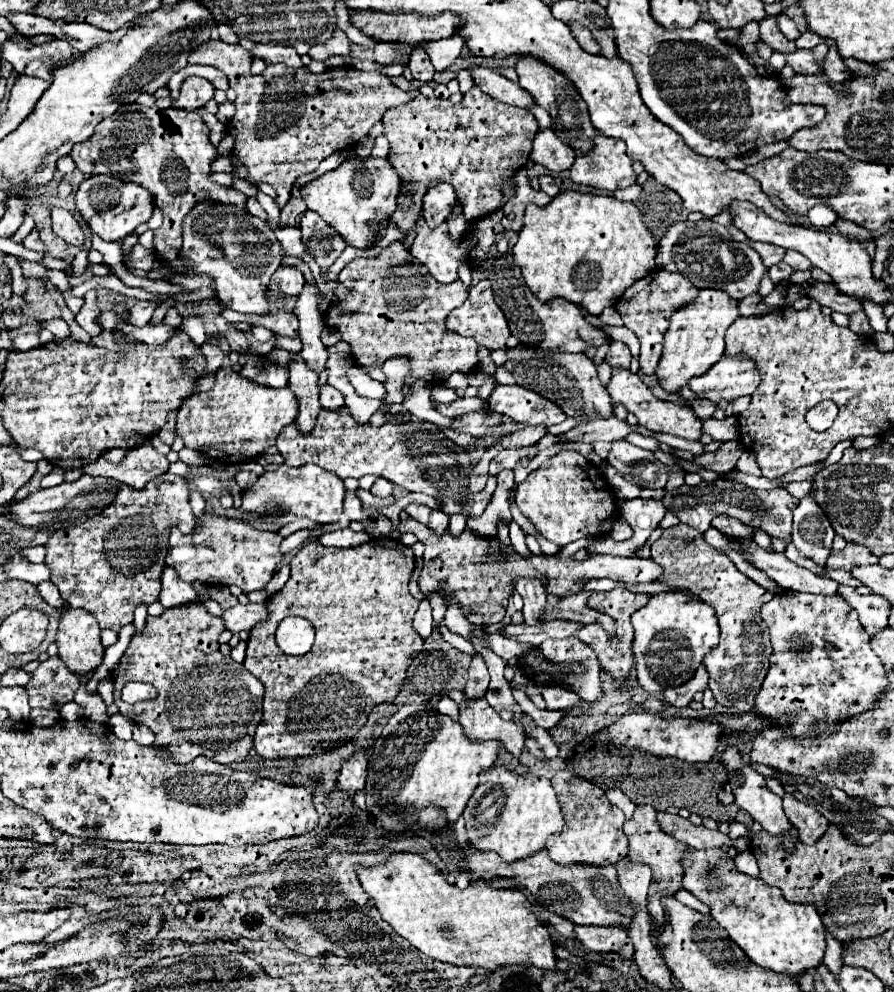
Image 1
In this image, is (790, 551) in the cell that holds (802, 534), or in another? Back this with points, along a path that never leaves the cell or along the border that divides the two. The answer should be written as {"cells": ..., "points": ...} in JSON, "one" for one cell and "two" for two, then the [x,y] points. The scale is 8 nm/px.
{"cells":"two","points":[[791,538],[793,544],[795,544],[797,550],[799,550],[801,554],[804,554],[807,558],[810,558],[816,565],[825,567]]}

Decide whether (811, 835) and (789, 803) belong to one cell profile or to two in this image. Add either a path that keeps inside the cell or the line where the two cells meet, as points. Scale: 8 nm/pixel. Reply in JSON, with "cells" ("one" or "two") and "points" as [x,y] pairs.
{"cells":"one","points":[[807,831]]}

